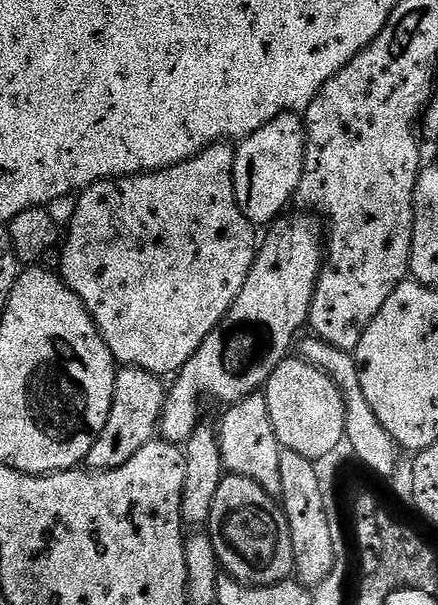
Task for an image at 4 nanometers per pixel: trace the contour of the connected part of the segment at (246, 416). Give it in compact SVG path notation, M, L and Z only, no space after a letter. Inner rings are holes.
M253 393L225 408L222 428L216 434L222 450L222 465L227 472L254 479L263 489L275 497L281 496L280 444L268 413L265 394Z

